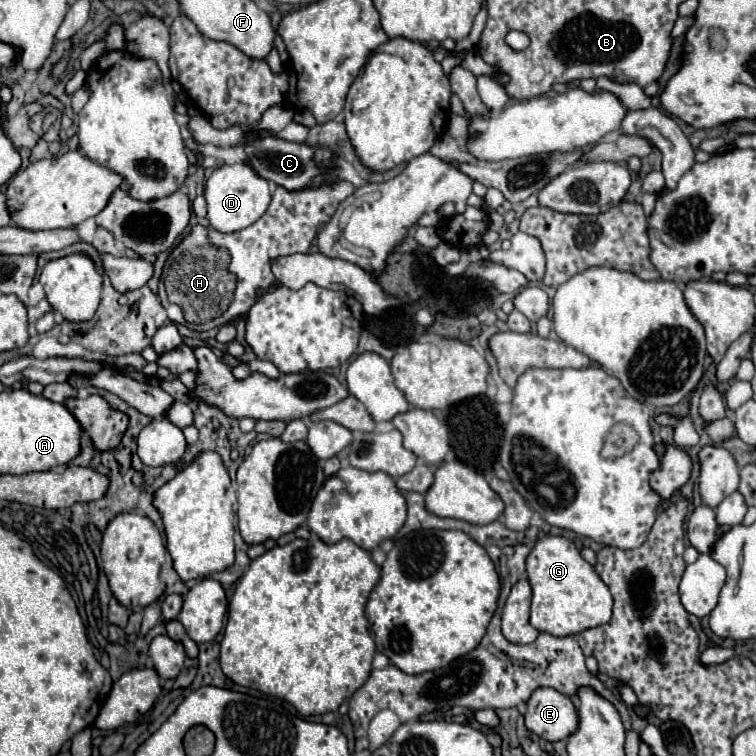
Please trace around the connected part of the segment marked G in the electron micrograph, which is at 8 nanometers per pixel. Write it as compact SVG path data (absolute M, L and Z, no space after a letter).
M542 534L526 560L526 572L532 586L530 624L552 636L572 636L586 628L602 626L612 616L612 594L600 580L576 544L564 536Z

